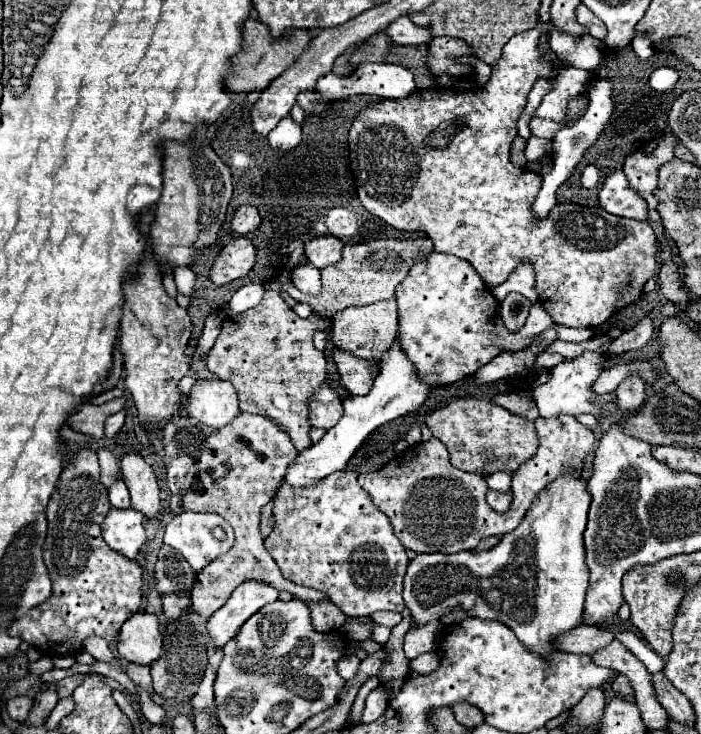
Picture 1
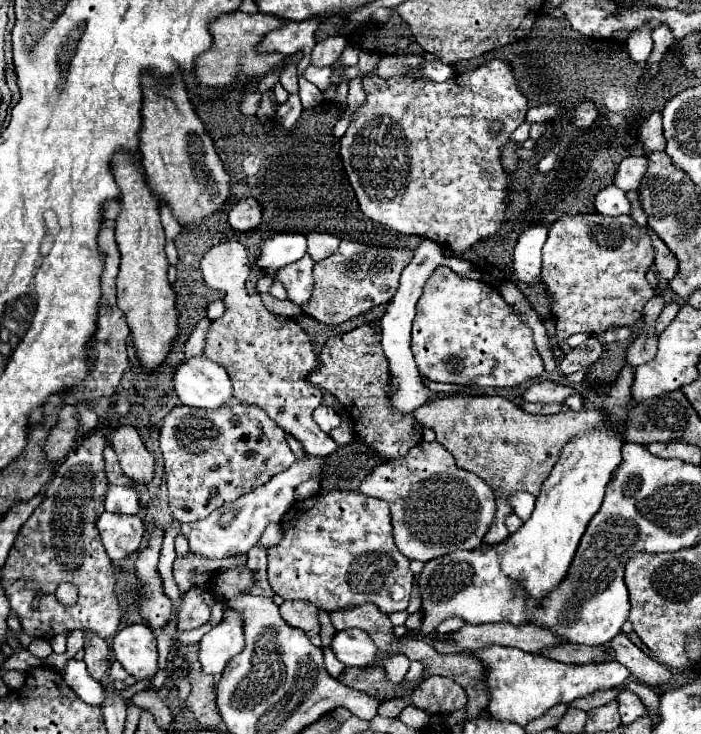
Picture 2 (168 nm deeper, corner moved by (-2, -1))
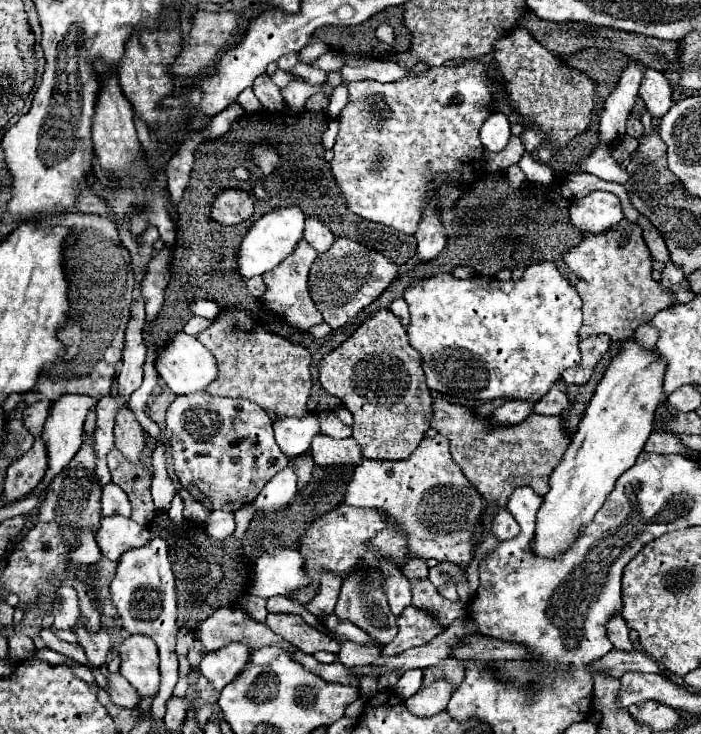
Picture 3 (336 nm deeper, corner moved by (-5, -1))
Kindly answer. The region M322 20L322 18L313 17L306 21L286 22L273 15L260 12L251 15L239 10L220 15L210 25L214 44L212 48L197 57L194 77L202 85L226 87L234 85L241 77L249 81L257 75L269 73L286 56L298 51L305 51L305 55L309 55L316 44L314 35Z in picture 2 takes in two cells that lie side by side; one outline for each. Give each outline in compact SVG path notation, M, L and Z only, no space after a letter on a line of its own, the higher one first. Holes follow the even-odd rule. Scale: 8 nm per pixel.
M238 10L234 13L220 15L210 25L214 39L212 48L196 59L195 72L193 73L196 81L202 85L209 85L209 87L226 87L234 85L241 77L249 81L257 75L269 73L286 56L275 51L262 52L262 50L258 50L258 47L262 45L262 39L266 35L276 31L276 29L281 29L285 24L286 20L260 12L251 15L251 13L243 13L243 11Z
M313 17L306 21L286 22L281 29L276 29L266 35L258 50L262 50L262 52L275 51L285 56L305 51L305 55L309 55L316 44L314 35L322 20L322 18Z

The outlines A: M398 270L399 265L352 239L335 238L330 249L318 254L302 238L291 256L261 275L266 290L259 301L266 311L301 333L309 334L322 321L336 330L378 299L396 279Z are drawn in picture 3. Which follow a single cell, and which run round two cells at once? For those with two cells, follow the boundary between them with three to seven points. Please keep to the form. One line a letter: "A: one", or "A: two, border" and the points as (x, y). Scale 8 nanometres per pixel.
A: two, border (318, 254), (309, 267), (307, 289), (313, 304), (323, 320)

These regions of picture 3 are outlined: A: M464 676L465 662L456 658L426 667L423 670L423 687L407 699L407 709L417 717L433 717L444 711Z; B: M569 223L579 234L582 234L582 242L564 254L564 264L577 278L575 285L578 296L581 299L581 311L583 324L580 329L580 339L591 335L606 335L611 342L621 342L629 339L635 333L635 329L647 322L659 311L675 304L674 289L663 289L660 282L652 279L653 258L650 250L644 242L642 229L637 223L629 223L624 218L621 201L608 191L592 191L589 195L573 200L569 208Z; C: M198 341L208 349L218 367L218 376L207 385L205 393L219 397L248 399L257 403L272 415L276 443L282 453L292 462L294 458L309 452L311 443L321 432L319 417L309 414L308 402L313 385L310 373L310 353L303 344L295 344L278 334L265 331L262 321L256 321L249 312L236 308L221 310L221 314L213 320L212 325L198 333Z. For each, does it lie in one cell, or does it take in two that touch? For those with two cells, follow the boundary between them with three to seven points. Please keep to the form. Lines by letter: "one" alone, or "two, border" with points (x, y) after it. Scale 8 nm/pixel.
A: two, border (423, 686), (440, 677), (444, 677), (457, 687)
B: two, border (624, 218), (608, 230), (583, 236)
C: two, border (308, 414), (304, 416), (272, 415)

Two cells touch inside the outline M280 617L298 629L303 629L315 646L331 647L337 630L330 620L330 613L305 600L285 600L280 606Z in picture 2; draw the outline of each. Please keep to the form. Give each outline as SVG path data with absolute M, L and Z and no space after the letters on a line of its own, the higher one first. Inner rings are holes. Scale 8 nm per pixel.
M285 600L280 606L280 617L298 629L303 629L308 640L315 646L322 646L320 640L319 607L305 600Z
M320 610L319 622L322 648L331 647L331 643L333 641L333 638L335 637L335 633L337 633L337 630L331 623L330 613L326 613L326 611Z

